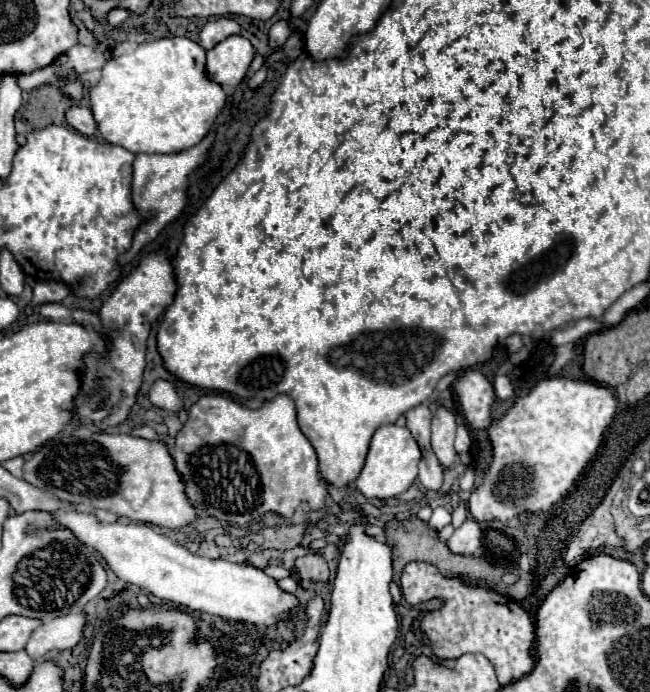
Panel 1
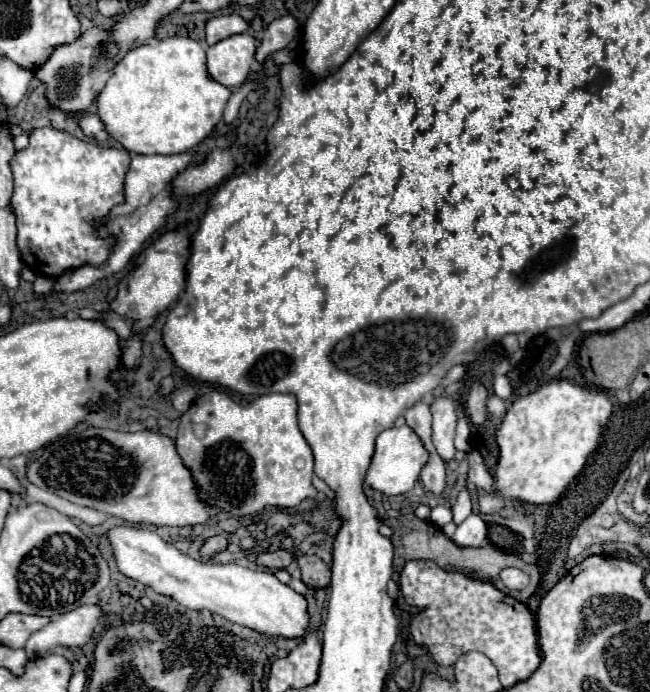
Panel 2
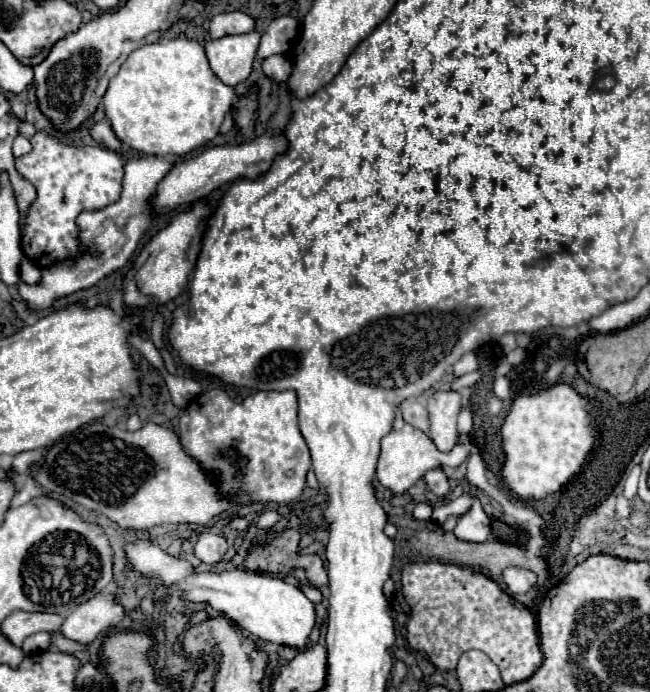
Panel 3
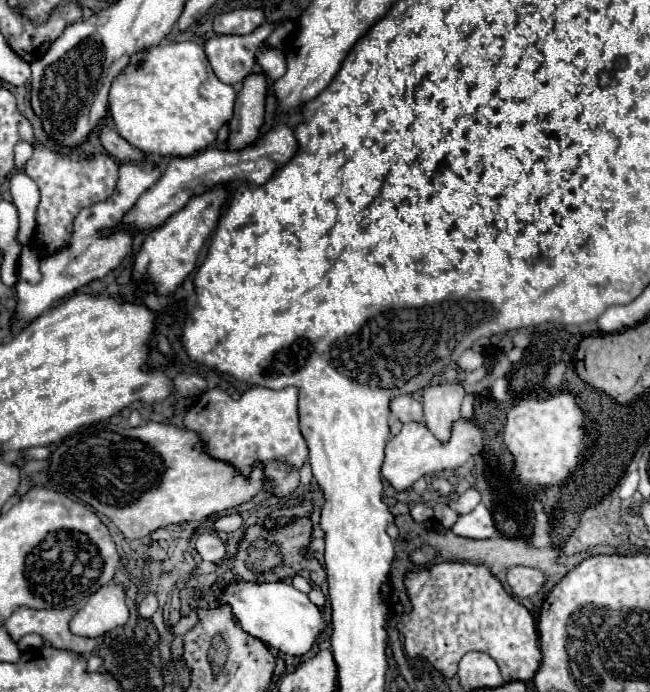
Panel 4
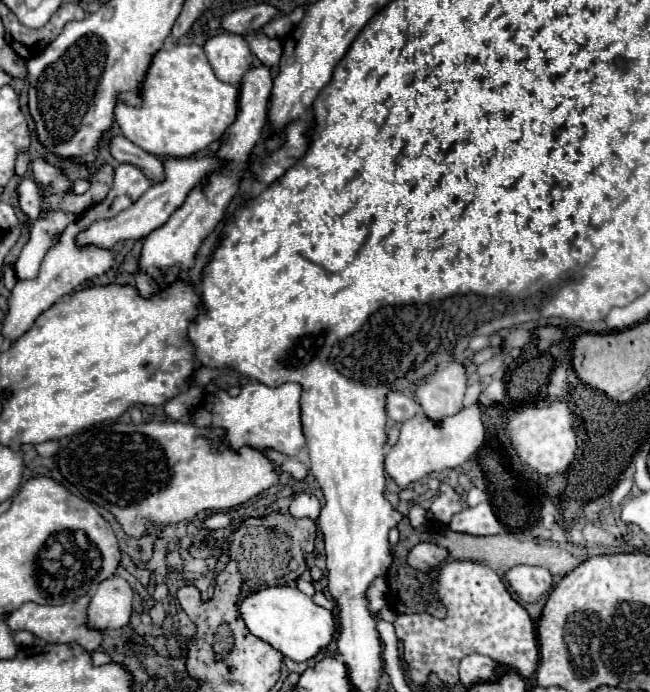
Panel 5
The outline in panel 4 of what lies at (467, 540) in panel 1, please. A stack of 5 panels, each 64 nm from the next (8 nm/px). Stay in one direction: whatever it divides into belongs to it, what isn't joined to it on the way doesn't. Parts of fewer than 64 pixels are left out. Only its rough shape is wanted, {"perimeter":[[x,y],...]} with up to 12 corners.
{"perimeter":[[478,504],[460,514],[452,532],[476,540],[496,538],[492,512]]}

